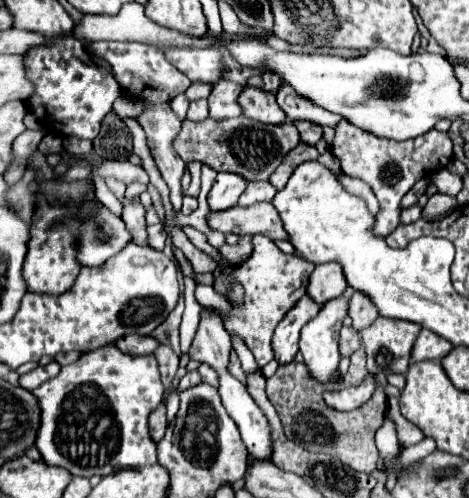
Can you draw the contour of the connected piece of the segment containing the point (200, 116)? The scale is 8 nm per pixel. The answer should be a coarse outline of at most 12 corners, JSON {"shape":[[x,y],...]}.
{"shape":[[206,100],[190,102],[188,120],[208,118]]}

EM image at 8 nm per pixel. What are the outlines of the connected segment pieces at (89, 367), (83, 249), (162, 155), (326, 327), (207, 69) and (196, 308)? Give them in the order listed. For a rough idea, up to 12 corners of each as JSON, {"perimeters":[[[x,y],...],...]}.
{"perimeters":[[[108,344],[32,394],[74,476],[158,462],[154,354]],[[102,208],[80,228],[78,260],[98,266],[132,236]],[[168,106],[146,108],[136,118],[152,158],[182,208],[184,160],[172,138],[180,120]],[[348,296],[328,300],[300,334],[310,376],[334,384]],[[202,48],[164,50],[192,82],[214,84],[222,54]],[[184,277],[185,309],[179,329],[188,353],[200,321],[202,306],[195,299],[196,283]]]}

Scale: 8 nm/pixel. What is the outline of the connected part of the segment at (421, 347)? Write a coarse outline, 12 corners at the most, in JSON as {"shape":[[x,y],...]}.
{"shape":[[422,330],[412,364],[440,360],[452,350],[448,340]]}

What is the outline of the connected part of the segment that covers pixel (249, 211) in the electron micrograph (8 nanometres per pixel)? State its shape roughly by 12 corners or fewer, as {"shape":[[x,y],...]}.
{"shape":[[272,202],[212,212],[208,224],[224,234],[266,234],[288,240]]}

